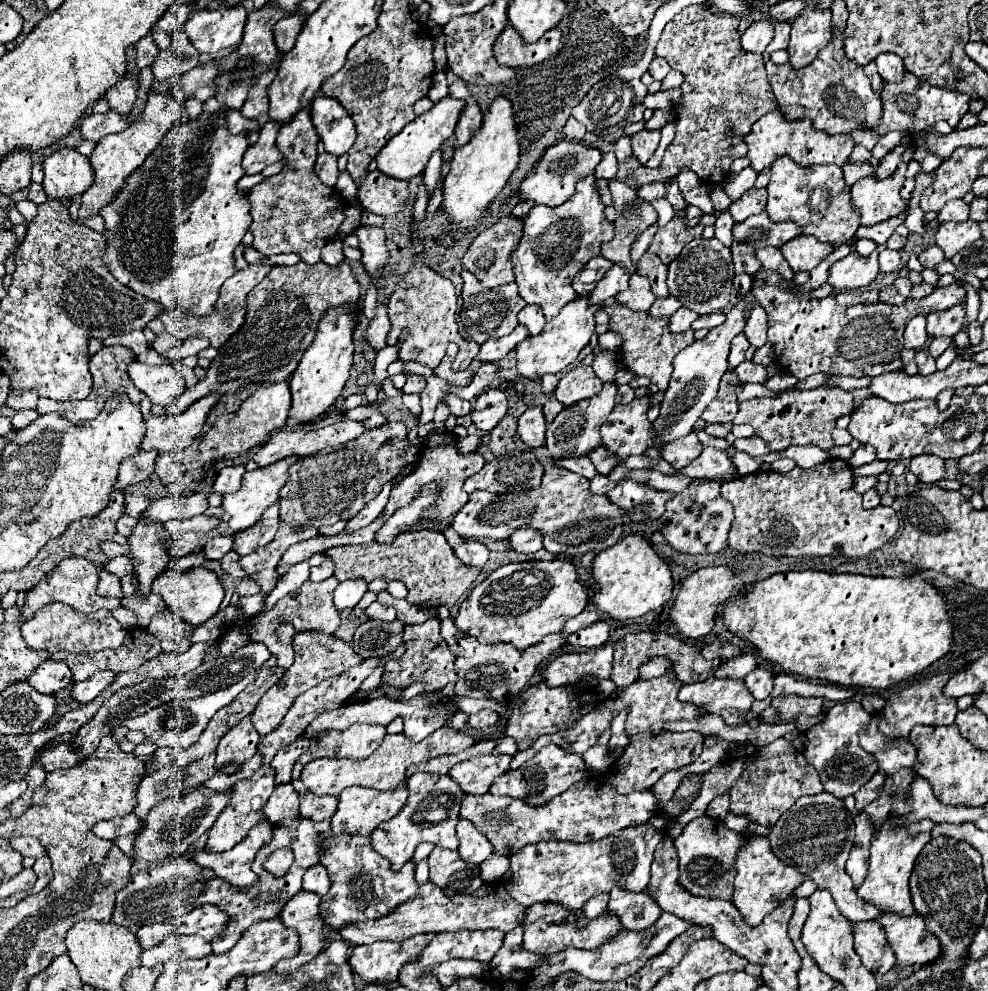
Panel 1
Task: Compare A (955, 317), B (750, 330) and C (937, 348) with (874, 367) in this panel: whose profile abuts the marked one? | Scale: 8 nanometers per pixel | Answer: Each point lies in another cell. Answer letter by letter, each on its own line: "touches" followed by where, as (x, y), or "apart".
A: touches (945, 309)
B: touches (767, 320)
C: apart

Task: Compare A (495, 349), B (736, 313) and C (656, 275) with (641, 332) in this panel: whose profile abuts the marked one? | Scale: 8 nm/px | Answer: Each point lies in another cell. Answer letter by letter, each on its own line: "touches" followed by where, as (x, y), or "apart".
A: apart
B: touches (672, 360)
C: apart

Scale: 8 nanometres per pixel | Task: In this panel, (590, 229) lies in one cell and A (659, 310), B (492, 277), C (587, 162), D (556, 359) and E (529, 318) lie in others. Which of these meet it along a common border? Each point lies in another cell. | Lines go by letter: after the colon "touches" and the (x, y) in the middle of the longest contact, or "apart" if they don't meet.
A: apart
B: touches (515, 249)
C: touches (567, 199)
D: touches (562, 307)
E: touches (540, 307)

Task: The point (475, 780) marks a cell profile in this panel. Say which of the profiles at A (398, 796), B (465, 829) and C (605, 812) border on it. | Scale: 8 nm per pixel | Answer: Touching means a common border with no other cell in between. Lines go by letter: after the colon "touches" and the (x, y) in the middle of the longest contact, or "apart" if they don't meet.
A: apart
B: apart
C: touches (475, 794)

